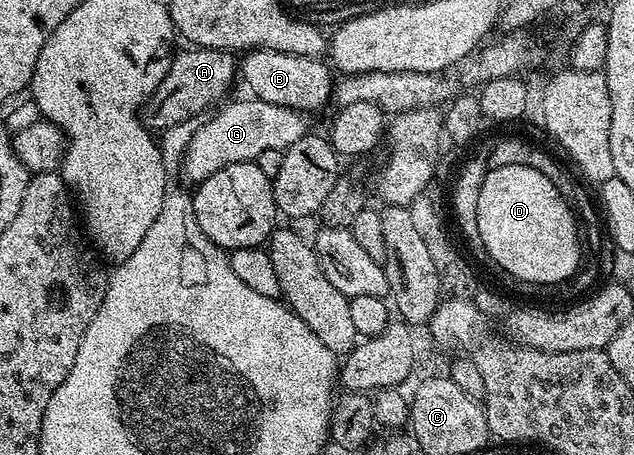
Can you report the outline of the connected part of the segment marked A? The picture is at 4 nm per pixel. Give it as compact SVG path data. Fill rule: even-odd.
M195 46L185 49L185 52L177 51L173 55L170 70L166 70L166 78L162 78L154 94L143 106L142 119L150 130L163 130L203 117L209 109L221 103L220 98L227 94L228 87L238 80L238 60L233 53Z

